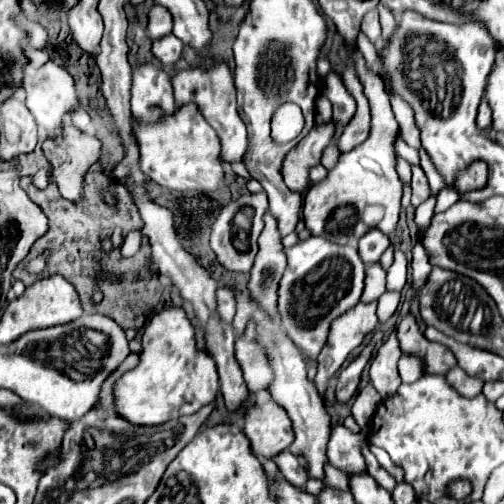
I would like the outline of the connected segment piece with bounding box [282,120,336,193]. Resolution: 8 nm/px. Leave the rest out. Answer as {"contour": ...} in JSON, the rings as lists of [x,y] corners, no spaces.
{"contour":[[[334,120],[316,124],[308,136],[304,136],[292,152],[284,158],[282,164],[282,178],[284,184],[294,192],[303,193],[308,188],[308,170],[320,164],[320,156],[324,148],[334,140],[336,124]]]}

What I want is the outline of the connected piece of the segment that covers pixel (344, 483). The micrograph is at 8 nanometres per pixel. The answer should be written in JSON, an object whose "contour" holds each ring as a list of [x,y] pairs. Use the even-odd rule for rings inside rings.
{"contour":[[[326,466],[326,486],[332,486],[332,488],[338,488],[338,490],[344,490],[348,492],[348,476],[344,472],[340,472],[338,468],[334,466]]]}

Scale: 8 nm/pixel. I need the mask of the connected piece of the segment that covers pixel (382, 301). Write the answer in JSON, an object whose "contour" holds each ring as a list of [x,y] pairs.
{"contour":[[[386,291],[377,301],[378,325],[386,322],[397,310],[401,299],[401,293],[398,291]]]}

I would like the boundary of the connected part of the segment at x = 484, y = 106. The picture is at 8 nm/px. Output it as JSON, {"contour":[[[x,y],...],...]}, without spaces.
{"contour":[[[482,98],[482,102],[480,102],[478,118],[476,118],[476,126],[478,126],[478,128],[482,128],[482,130],[492,126],[492,110],[490,110],[490,106],[488,106],[486,98]]]}

